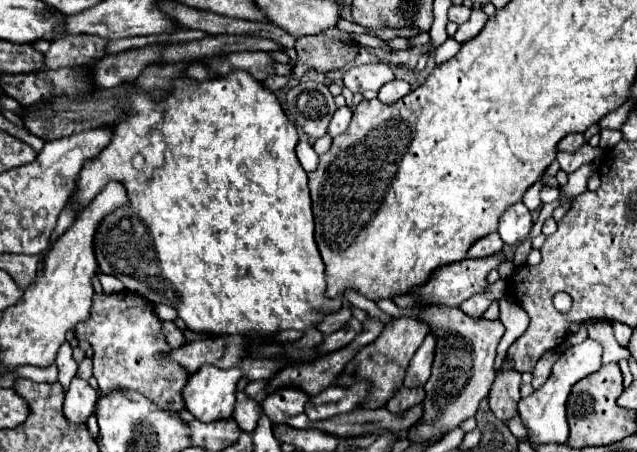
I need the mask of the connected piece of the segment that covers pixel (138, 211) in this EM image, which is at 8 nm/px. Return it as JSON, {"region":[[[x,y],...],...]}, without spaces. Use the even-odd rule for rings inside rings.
{"region":[[[179,62],[179,64],[165,64],[165,66],[147,66],[143,70],[139,80],[133,84],[139,90],[129,96],[127,108],[129,108],[131,116],[127,120],[121,120],[115,124],[115,136],[113,136],[111,144],[97,158],[89,160],[77,178],[77,188],[75,188],[77,192],[73,194],[77,210],[85,208],[95,198],[95,194],[111,180],[123,182],[129,192],[129,200],[131,200],[131,206],[119,208],[117,212],[109,214],[109,218],[105,218],[101,222],[101,228],[95,236],[95,256],[99,262],[99,270],[105,274],[113,274],[115,278],[119,278],[125,284],[125,288],[129,292],[139,294],[153,304],[167,302],[169,306],[173,306],[177,310],[179,318],[193,332],[209,334],[209,336],[225,336],[225,334],[255,336],[253,344],[249,346],[249,356],[253,356],[253,358],[285,356],[285,360],[289,364],[295,364],[299,358],[313,360],[319,356],[317,348],[325,338],[325,334],[317,328],[317,324],[325,318],[327,312],[335,312],[343,306],[343,296],[327,298],[327,294],[325,294],[325,264],[321,260],[321,254],[319,254],[319,248],[315,242],[315,220],[313,220],[311,198],[309,198],[309,188],[307,188],[307,172],[301,168],[301,164],[295,156],[295,146],[299,142],[295,124],[287,120],[277,96],[273,92],[261,88],[261,82],[257,82],[247,72],[235,70],[221,78],[195,82],[195,80],[189,80],[183,76],[185,66],[187,66],[187,62]],[[169,82],[173,82],[171,98],[167,98],[159,104],[145,98],[145,92],[151,92],[155,88],[169,90]],[[283,330],[297,330],[297,332],[301,332],[301,338],[295,342],[287,342],[287,344],[275,342],[271,336],[275,336],[277,332],[283,332]]]}

